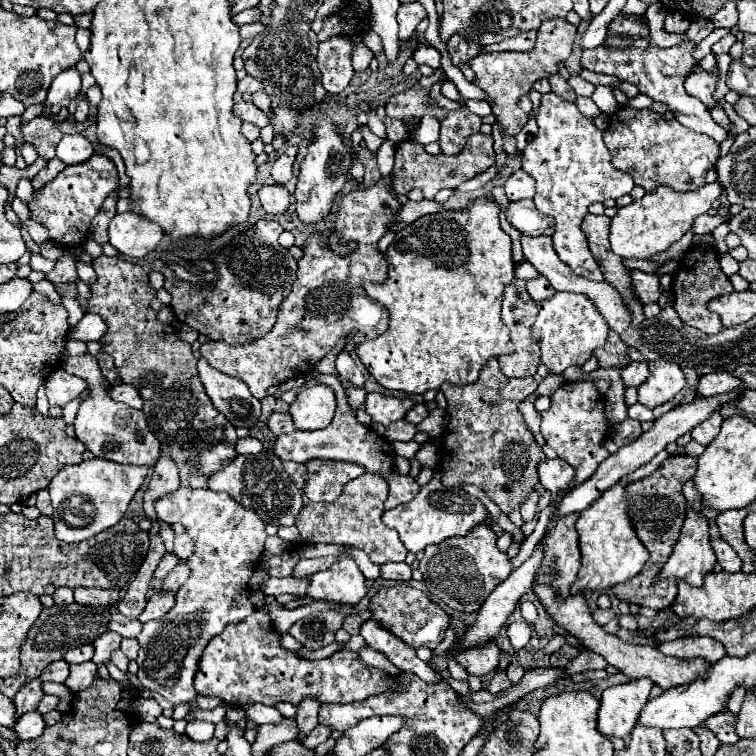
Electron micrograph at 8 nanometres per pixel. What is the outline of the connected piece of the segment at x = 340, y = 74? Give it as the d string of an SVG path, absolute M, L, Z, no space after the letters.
M330 37L318 47L318 67L322 71L322 85L330 93L340 93L348 87L354 69L350 63L352 41L346 37Z

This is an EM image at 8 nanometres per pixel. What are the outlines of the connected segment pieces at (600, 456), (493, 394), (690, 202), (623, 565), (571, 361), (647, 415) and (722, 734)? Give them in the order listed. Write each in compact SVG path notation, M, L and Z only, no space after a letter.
M592 381L564 383L552 393L552 405L548 411L542 413L540 433L546 439L546 443L558 453L558 457L568 461L576 471L572 485L568 485L566 491L588 481L596 471L596 467L610 455L604 447L608 429L610 429L610 421L604 413L604 397L598 393Z
M496 359L486 361L476 383L444 383L440 387L448 399L448 425L440 447L440 469L444 471L442 483L446 487L472 483L480 487L504 513L510 513L524 503L538 483L536 465L546 459L518 411L518 403L532 395L536 387L538 383L534 377L506 377Z
M718 181L706 183L686 193L660 185L652 193L646 193L640 201L634 201L618 209L618 213L611 220L609 233L611 250L626 259L648 259L656 253L666 251L692 227L698 215L708 213L708 209L720 195L722 195L722 185Z
M616 483L614 487L604 491L600 499L596 499L588 509L584 509L584 513L580 513L580 519L576 521L576 531L580 537L578 541L582 565L574 585L570 587L570 593L604 591L616 583L624 583L626 579L638 575L650 557L648 549L636 537L636 529L628 515L628 497L624 483Z
M554 293L548 301L538 303L538 317L532 327L534 337L540 339L542 347L542 363L548 367L550 373L564 373L566 367L584 365L586 359L592 357L592 351L604 345L608 337L608 325L596 313L596 307L588 297L576 293Z
M636 403L628 409L628 417L630 419L638 419L638 421L654 421L654 415L652 415L652 409Z
M720 711L716 715L712 715L708 721L704 721L704 727L710 729L720 743L736 743L738 737L736 737L736 717L730 713L730 711Z

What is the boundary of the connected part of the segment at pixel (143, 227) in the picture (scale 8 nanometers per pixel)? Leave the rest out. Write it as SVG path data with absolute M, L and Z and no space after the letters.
M130 211L120 213L108 227L110 243L126 257L144 257L160 243L164 231L154 221Z

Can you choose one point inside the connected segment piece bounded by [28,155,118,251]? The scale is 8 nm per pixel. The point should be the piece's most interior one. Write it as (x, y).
(66, 206)

